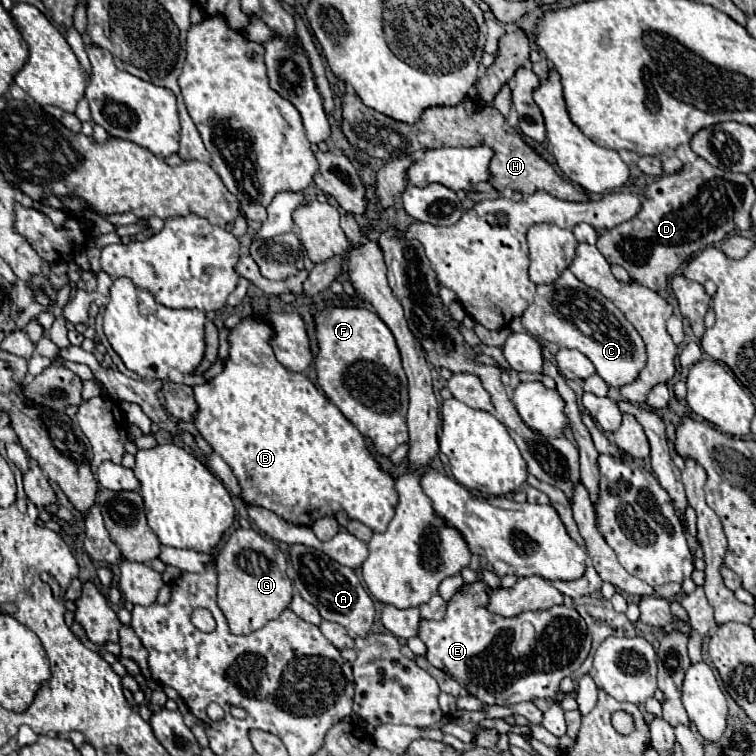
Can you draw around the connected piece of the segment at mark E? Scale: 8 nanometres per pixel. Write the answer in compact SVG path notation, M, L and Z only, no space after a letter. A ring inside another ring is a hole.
M477 579L473 583L461 585L461 589L447 601L445 607L445 617L441 621L431 621L431 619L421 619L419 623L419 639L425 643L425 659L433 667L441 667L447 675L451 675L461 687L465 687L473 697L477 697L485 705L501 705L501 707L511 707L523 701L533 701L533 699L549 699L557 693L561 679L571 677L585 657L589 655L591 649L591 639L587 625L583 617L565 605L555 605L551 609L543 611L525 611L517 617L501 617L489 611L489 587L483 579ZM523 625L531 625L533 637L525 647L521 649L519 639Z

